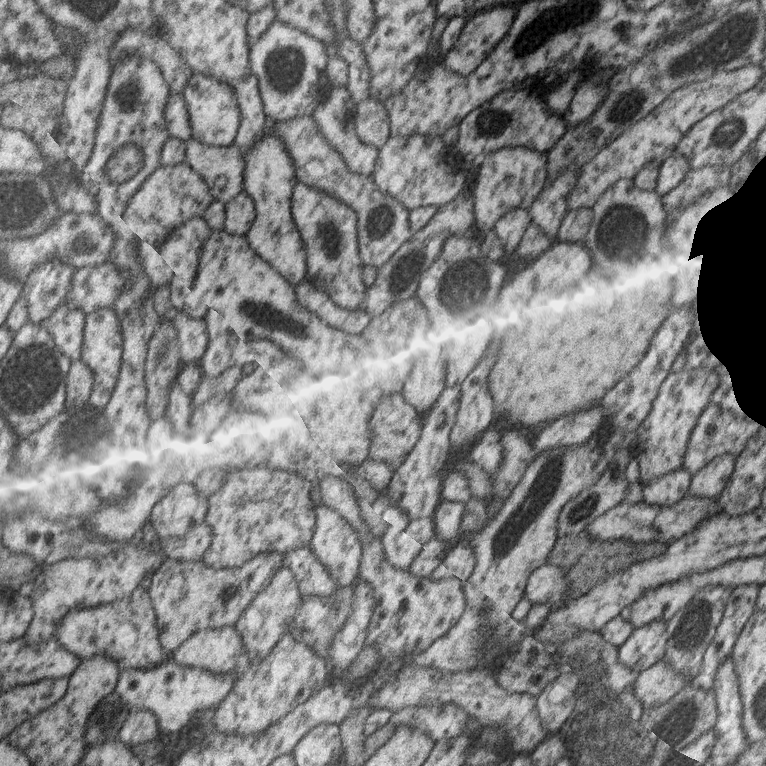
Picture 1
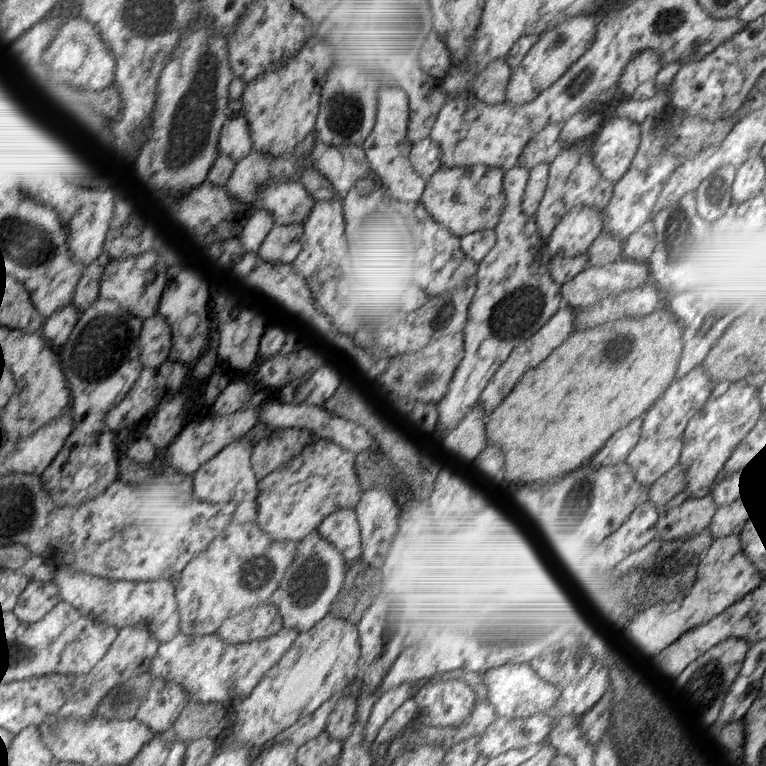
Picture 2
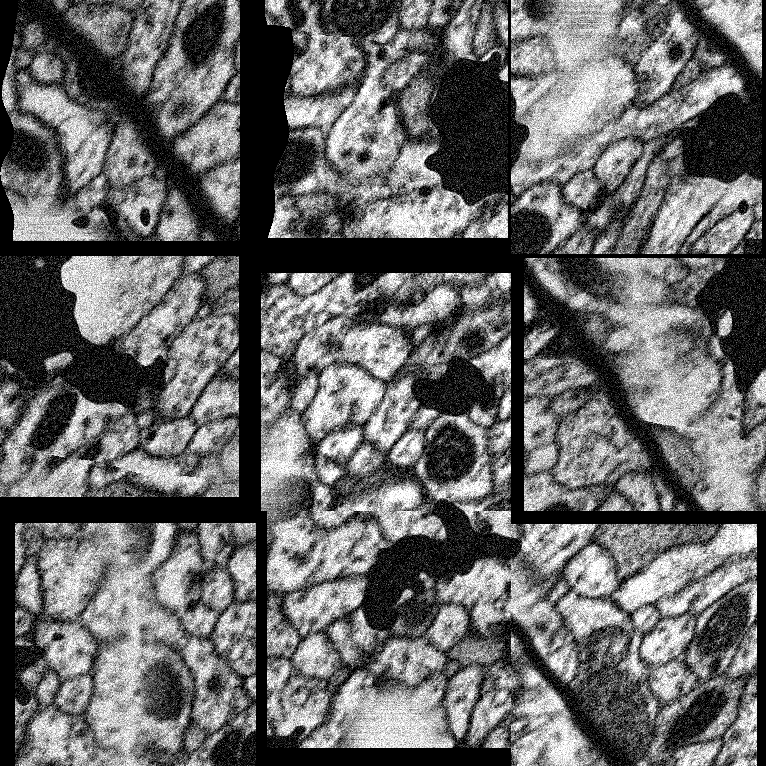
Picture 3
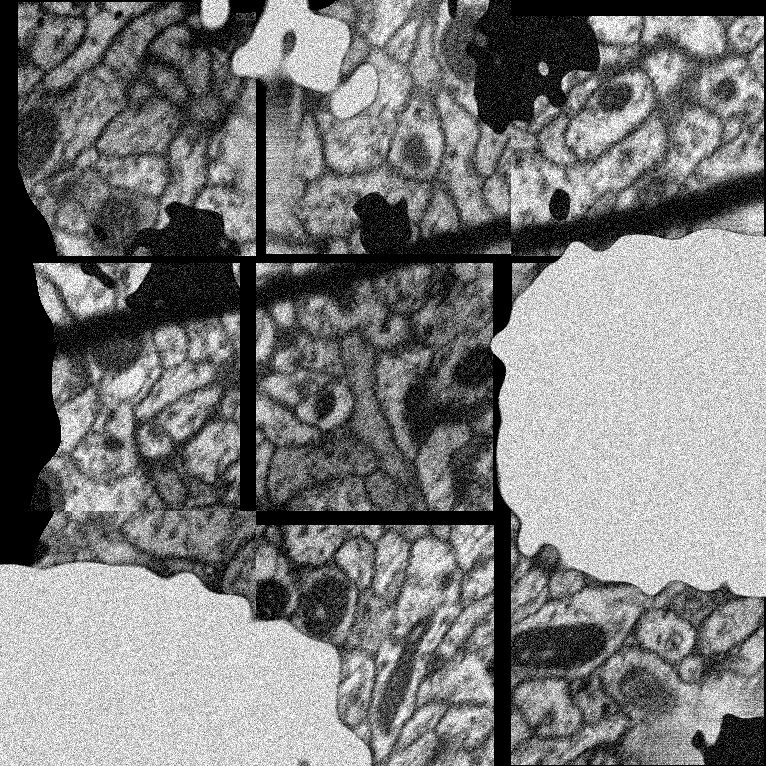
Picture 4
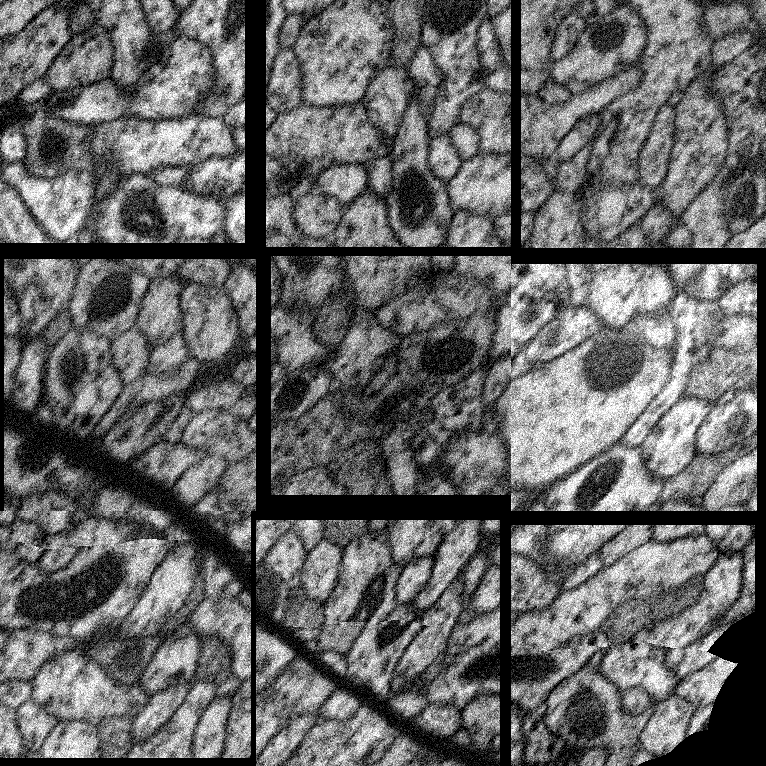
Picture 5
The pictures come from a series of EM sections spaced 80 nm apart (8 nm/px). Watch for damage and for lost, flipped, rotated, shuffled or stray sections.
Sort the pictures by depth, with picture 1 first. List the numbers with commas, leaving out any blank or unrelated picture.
1, 3, 2, 4, 5

